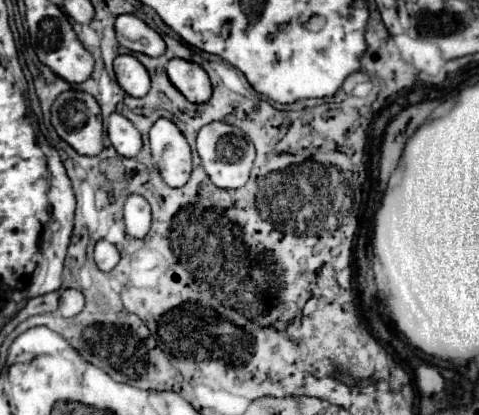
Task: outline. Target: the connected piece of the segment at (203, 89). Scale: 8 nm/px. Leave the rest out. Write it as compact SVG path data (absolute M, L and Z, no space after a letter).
M171 59L167 63L167 77L191 103L205 103L211 95L211 83L207 73L185 59Z

